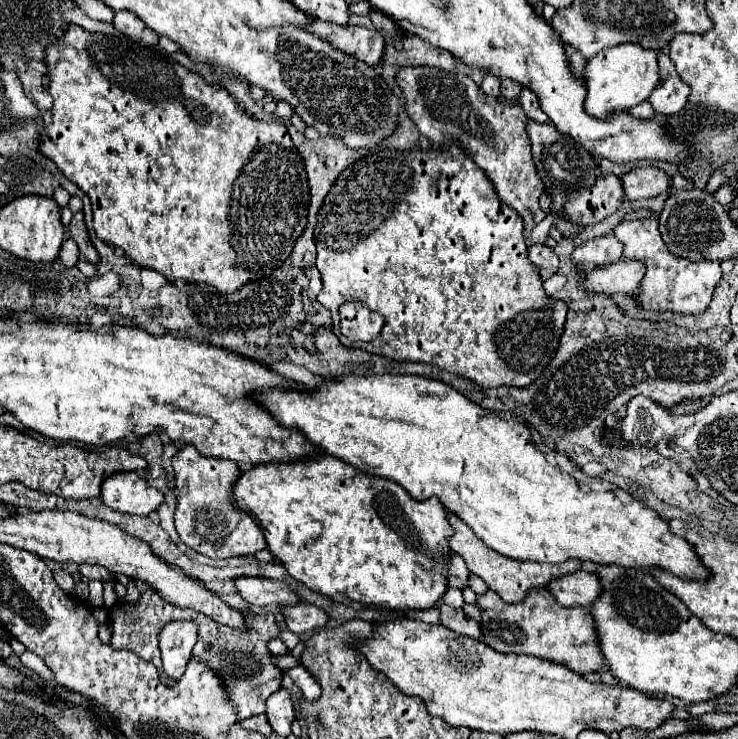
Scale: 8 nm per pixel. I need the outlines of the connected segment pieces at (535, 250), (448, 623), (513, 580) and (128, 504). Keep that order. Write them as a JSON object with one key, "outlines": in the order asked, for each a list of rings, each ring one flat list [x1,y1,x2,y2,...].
{"outlines":[[[532,245,528,249,528,259,538,269,538,273,544,281,558,271,558,255,552,249,548,249,546,245]],[[446,605,446,619,442,619,442,625,460,633,460,635,466,635,472,639,482,639,480,625,476,625,476,621,468,619,462,609,454,609,454,607]],[[450,515,448,521,454,527,454,535,450,539,450,549,454,553,458,553,468,563,470,573,482,577,486,581,486,585,492,591,496,591,506,603,520,603,520,601,524,601,524,597,528,595,528,591,532,587,546,587,550,581,554,581,554,579,558,579,562,575,572,575,572,573,576,573,576,571,582,569,582,563,580,561,566,561,562,565,546,565,546,563,530,563,530,561,514,561,514,559,508,559,508,557,504,557,504,555,488,549,474,535,474,531,464,521,460,521,456,515]],[[124,471,110,475,102,483,102,501,114,511,146,517,162,505,164,493,150,487,136,471]]]}

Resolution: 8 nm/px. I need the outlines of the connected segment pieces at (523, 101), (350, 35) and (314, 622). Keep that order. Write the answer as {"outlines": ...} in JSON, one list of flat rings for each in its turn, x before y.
{"outlines":[[[522,89,522,95,520,95,518,103,522,105,522,109,524,109,524,113,526,113,528,119,538,121,538,123,548,123,548,115,540,109,536,93,532,93,530,89]],[[314,21,306,27,306,31,328,41,334,49,340,49,340,51,364,61,368,67,378,67,378,63,384,55,384,39,374,29,356,27,356,25,346,25,346,29,342,29,338,25]],[[300,601,300,603,290,605,290,607,282,607,280,613,284,615,288,629,296,635,300,635,304,631,320,629,328,623,328,615,322,609,318,609,316,605,310,605,306,601]]]}

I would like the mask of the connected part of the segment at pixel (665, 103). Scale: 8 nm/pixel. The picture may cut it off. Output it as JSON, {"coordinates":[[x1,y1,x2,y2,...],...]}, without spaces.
{"coordinates":[[662,51,658,53,658,63,660,63,662,81,652,91,650,103,652,103,654,111,660,115,674,115,686,105,688,95,690,95,690,87,678,77,674,63]]}

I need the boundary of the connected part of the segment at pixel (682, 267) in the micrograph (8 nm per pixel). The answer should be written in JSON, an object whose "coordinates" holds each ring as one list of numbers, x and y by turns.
{"coordinates":[[644,219,644,221,622,221,614,229,616,237,624,245,624,259,636,259,646,265,646,273,634,291,634,299,644,311,672,311,680,315,692,315,706,311,714,287,718,285,722,271,718,261,700,261,690,263,682,261,680,257,670,257,666,253,666,245,662,245,662,237,658,231,656,219]]}

